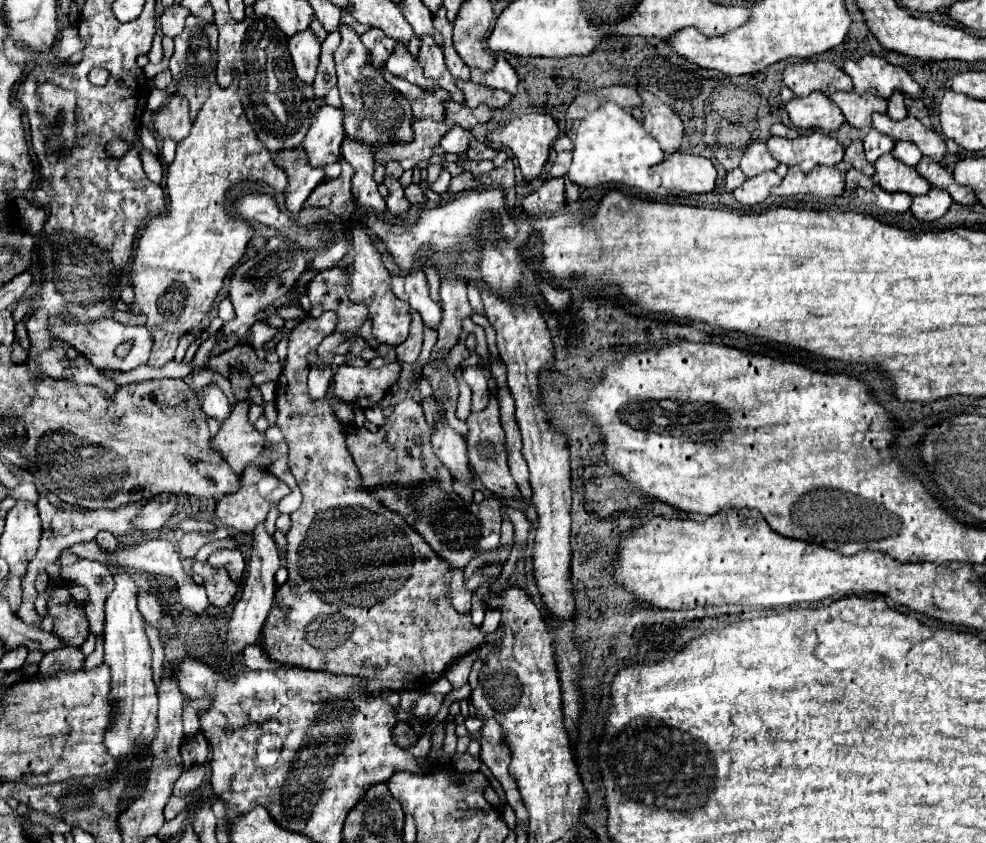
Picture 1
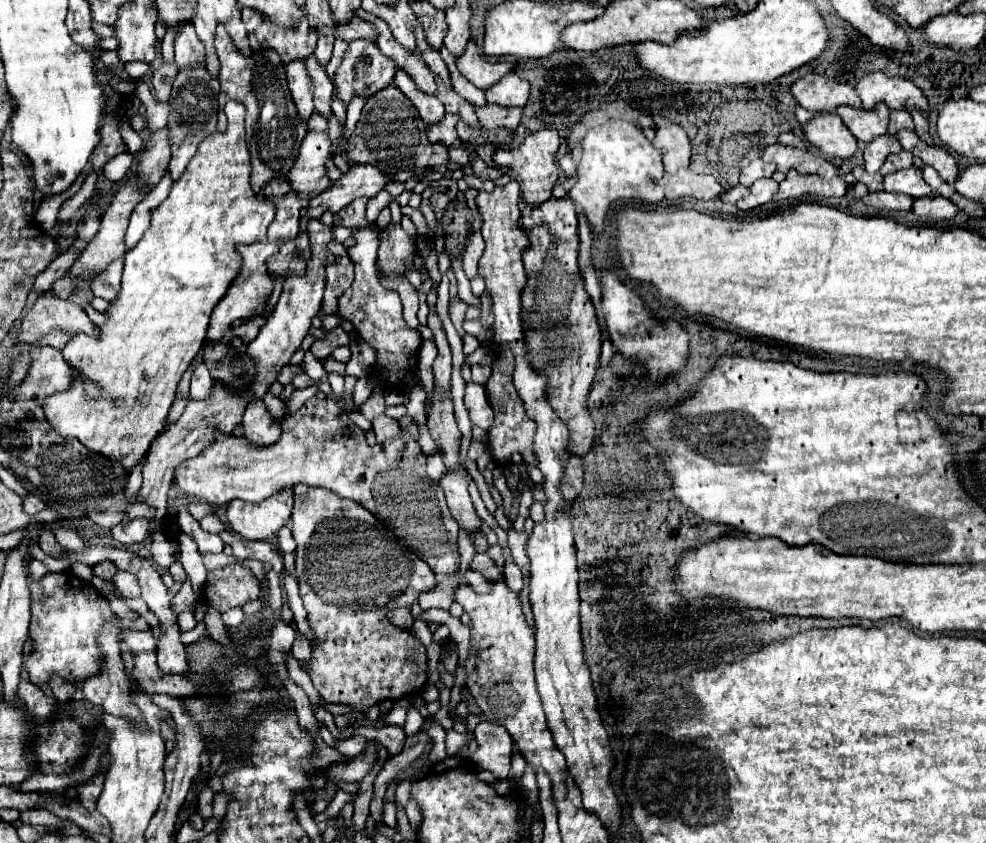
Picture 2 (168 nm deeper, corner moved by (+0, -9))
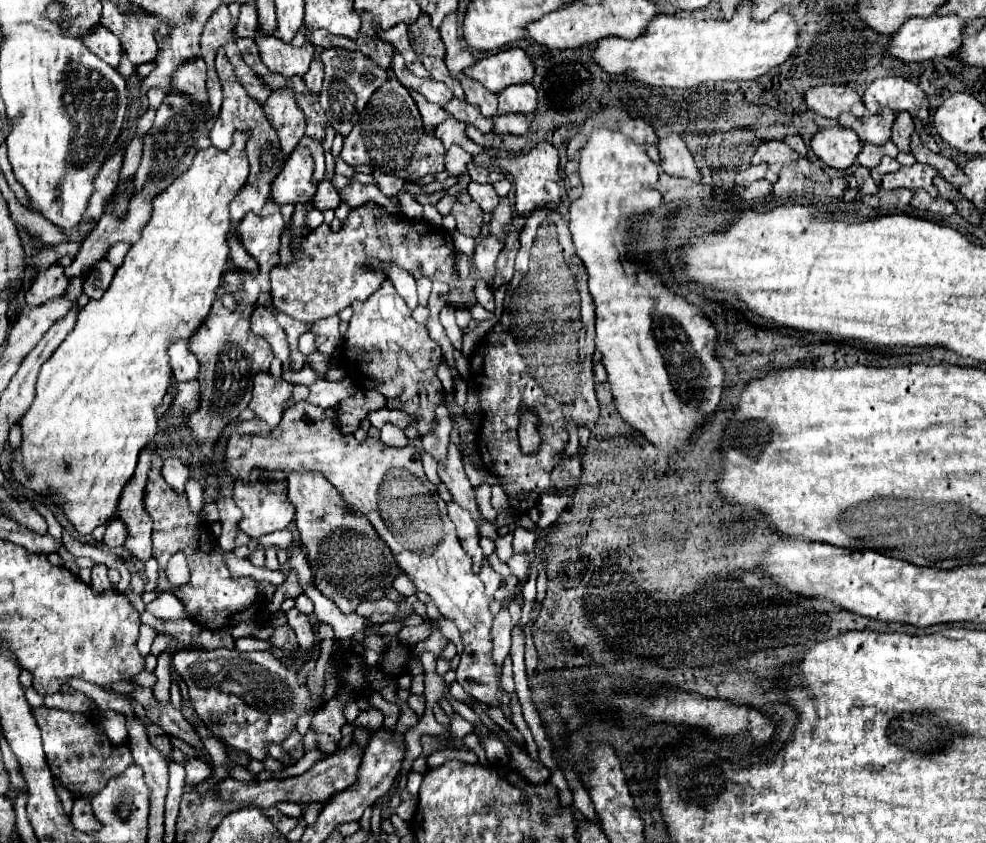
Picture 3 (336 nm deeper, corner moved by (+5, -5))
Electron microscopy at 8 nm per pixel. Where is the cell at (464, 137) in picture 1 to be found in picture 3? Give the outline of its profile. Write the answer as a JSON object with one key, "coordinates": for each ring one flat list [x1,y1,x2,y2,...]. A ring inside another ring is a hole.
{"coordinates":[[453,145,453,147,449,147,445,154,445,169,449,173,453,173,453,175,460,176,461,173,467,171,467,166,471,163,471,159,473,157,469,153,463,151,461,147]]}

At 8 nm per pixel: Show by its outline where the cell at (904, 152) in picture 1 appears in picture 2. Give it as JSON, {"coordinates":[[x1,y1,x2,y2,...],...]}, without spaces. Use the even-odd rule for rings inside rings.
{"coordinates":[[902,151,898,155,890,155,884,165,880,167,880,173,882,175,888,175,888,173,894,173,894,171,900,171,900,169,908,169,912,167,912,153,910,151]]}

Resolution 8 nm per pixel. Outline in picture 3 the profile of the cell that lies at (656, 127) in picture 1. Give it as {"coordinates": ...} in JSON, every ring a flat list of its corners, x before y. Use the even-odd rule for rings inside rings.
{"coordinates":[[657,133,659,137,659,165,667,175,687,177,691,181,701,181,695,167,693,155,689,153,685,141,677,133]]}

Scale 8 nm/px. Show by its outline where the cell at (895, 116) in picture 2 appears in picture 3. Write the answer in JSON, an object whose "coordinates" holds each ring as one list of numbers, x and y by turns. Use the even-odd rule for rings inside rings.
{"coordinates":[[897,113,893,129,891,129,891,139,901,151,909,151,909,137,913,133,913,119,909,113]]}

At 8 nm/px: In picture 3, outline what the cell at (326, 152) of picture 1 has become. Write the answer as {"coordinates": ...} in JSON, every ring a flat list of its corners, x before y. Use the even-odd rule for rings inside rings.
{"coordinates":[[297,145,297,149,287,157,283,171,275,177,271,185,271,197,279,205,285,203,305,203,313,199,317,185,313,183,313,157,309,147]]}

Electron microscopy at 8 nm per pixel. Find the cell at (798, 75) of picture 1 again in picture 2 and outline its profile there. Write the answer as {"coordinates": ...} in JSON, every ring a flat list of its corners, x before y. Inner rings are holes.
{"coordinates":[[806,75,792,83,792,95,804,109,812,113,832,113,840,105,860,109,860,97,854,87,832,81,824,75]]}

